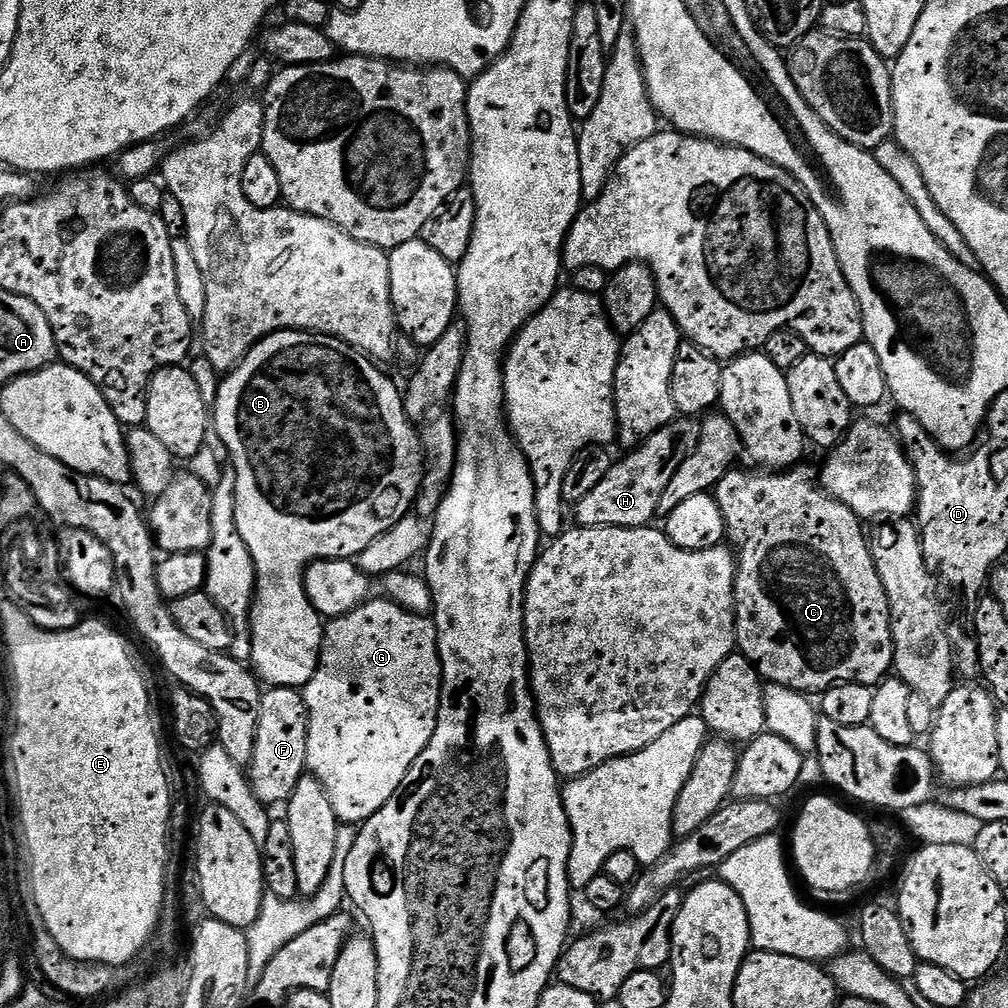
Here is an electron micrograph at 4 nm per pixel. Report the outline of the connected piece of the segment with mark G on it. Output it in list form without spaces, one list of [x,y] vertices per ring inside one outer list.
[[[369,598],[345,616],[327,621],[320,665],[302,689],[308,711],[307,771],[316,776],[334,806],[341,825],[359,826],[402,786],[410,766],[426,750],[440,709],[442,666],[435,623],[427,615],[408,612],[387,598]]]

